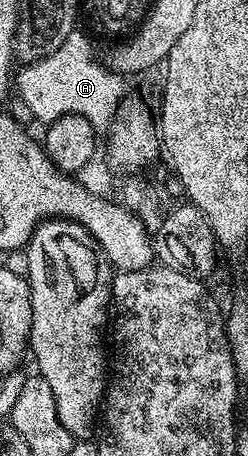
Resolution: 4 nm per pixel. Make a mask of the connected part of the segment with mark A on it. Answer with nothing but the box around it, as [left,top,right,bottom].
[17,31,129,131]

